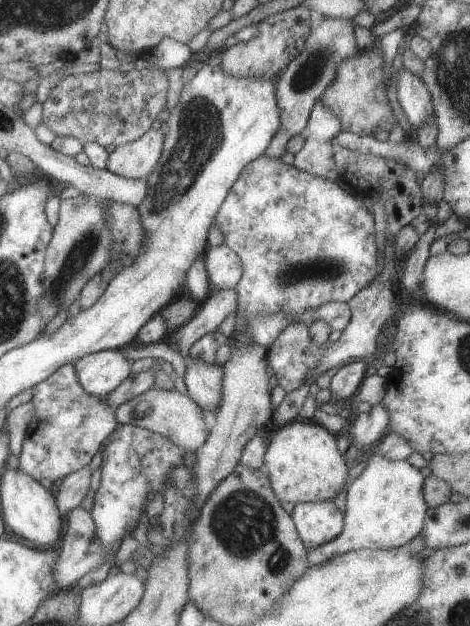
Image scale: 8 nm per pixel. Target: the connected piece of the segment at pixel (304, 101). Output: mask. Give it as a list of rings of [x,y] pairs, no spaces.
[[[326,17],[317,30],[310,32],[299,56],[275,79],[280,126],[266,149],[266,155],[282,157],[286,143],[294,135],[303,134],[306,130],[310,113],[320,100],[324,89],[335,79],[339,64],[359,51],[354,29],[352,19]]]

